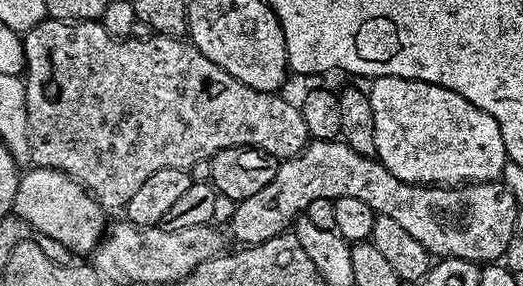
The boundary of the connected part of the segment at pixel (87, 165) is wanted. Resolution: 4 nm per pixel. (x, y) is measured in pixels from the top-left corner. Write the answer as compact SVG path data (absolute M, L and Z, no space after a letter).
M44 19L29 32L24 33L25 46L25 97L27 98L27 126L29 127L29 156L36 167L53 168L69 176L92 193L94 199L105 210L124 209L125 203L139 191L139 186L151 174L168 168L192 169L192 164L208 161L219 150L228 148L258 148L276 158L278 161L290 160L304 150L311 137L307 130L307 122L303 122L303 114L296 103L284 100L277 92L260 92L243 82L239 82L227 70L215 66L211 58L207 58L188 39L167 38L156 34L146 35L146 40L138 38L118 38L107 34L107 30L96 20L67 20Z

